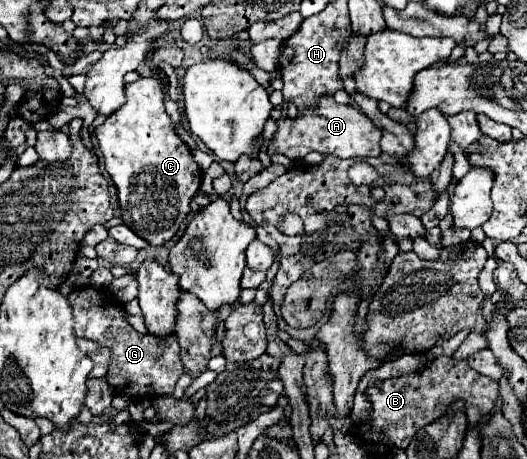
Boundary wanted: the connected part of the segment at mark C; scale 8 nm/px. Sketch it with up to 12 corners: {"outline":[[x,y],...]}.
{"outline":[[161,82],[127,84],[95,128],[123,222],[159,246],[203,172]]}

